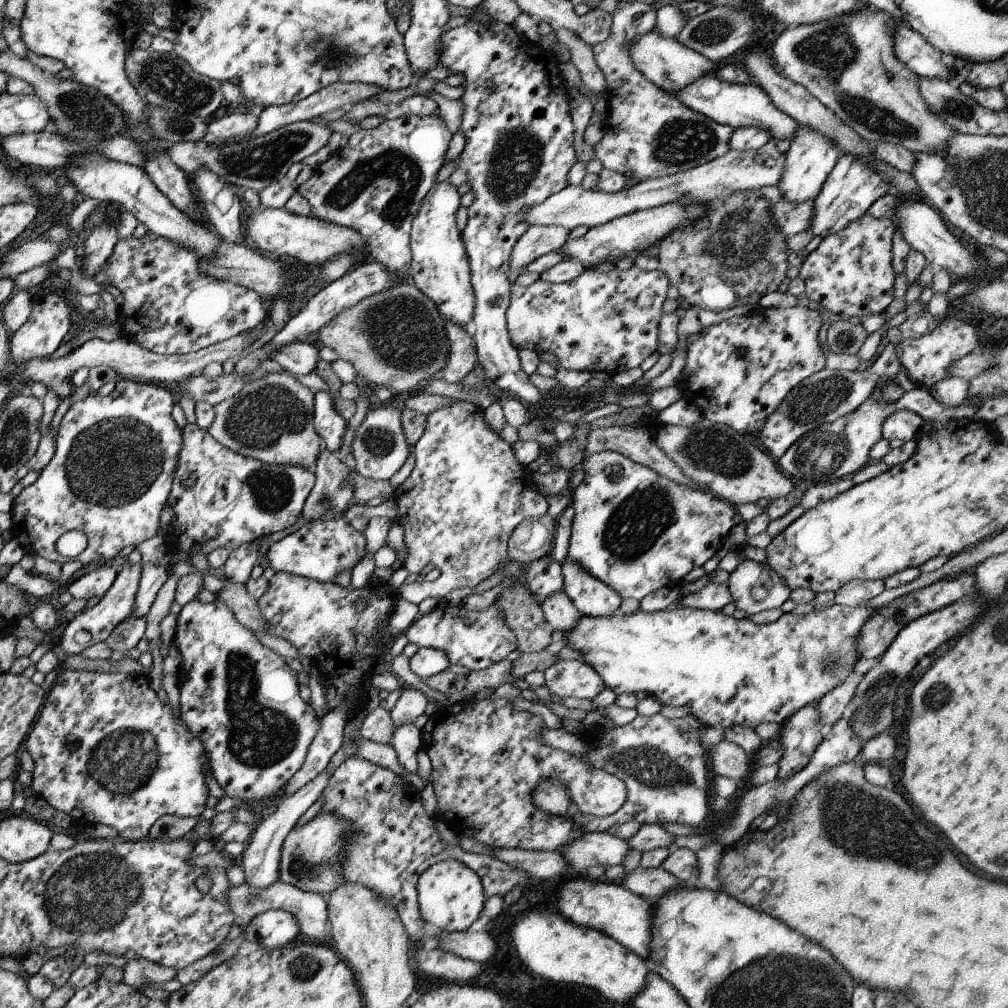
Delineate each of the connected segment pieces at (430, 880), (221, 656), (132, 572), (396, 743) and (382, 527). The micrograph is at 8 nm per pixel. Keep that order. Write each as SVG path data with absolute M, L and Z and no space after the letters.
M447 860L429 866L417 882L417 904L419 916L425 924L431 924L447 934L465 932L481 914L485 902L481 878L461 862Z
M193 600L185 604L175 618L173 646L177 646L181 654L181 688L177 702L183 726L203 744L209 770L225 796L257 806L261 798L275 794L303 766L311 740L319 730L319 718L299 694L297 672L283 662L283 656L261 646L253 632L243 628L221 600Z
M119 564L119 574L115 576L115 582L105 592L105 596L91 608L81 614L75 614L75 618L65 626L65 630L59 636L59 648L65 656L69 654L81 654L89 646L95 646L99 642L105 642L105 638L111 634L111 630L121 624L133 610L133 600L139 590L139 578L141 578L141 564Z
M401 724L401 726L395 728L389 744L393 746L397 760L405 768L405 772L417 774L415 754L421 748L421 730L415 724Z
M369 518L367 526L363 528L363 538L365 538L365 548L367 548L367 554L363 560L359 560L359 564L353 566L351 570L351 588L365 588L367 584L371 584L371 574L375 570L375 564L373 564L373 554L377 552L377 548L385 546L385 538L387 538L387 532L389 532L389 526L393 522L389 518Z

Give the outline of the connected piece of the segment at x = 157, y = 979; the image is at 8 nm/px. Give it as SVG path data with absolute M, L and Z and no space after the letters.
M133 958L125 964L121 982L131 986L133 990L141 990L141 988L157 986L157 984L171 980L171 974L173 974L171 970L167 970L155 962L149 962L145 958Z

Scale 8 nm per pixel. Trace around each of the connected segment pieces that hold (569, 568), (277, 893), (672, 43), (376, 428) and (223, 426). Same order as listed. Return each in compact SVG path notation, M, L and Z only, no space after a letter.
M563 560L561 564L563 574L563 594L575 606L581 616L591 618L605 618L619 612L621 598L603 582L589 576L583 568L579 568L571 560Z
M247 882L239 884L237 888L229 888L225 892L225 902L229 906L229 910L235 916L235 924L243 930L251 918L255 918L257 914L265 914L269 910L285 910L289 912L295 922L299 922L299 932L309 936L309 938L317 938L317 940L327 940L329 938L329 922L327 922L327 900L325 896L319 894L309 894L309 892L301 892L299 888L291 886L291 884L283 884L283 882L275 882L269 884L265 888L253 888Z
M647 32L643 36L637 36L633 40L633 44L629 46L629 58L631 64L635 66L635 70L653 86L657 86L659 90L663 90L667 96L675 96L675 92L679 92L681 88L685 88L687 84L695 82L697 78L701 78L703 74L711 74L715 72L719 66L709 62L707 58L703 58L701 54L685 48L683 44L679 44L675 38L665 38L659 36L657 32Z
M383 406L383 408L373 408L363 416L363 422L355 430L355 438L351 444L351 456L355 460L355 472L363 478L369 480L389 480L407 460L409 456L409 446L403 436L401 428L401 412Z
M267 372L263 378L243 384L237 394L215 404L213 414L215 418L207 434L223 448L243 458L255 458L267 466L301 466L315 470L317 454L323 448L313 430L315 394L291 378L289 372Z

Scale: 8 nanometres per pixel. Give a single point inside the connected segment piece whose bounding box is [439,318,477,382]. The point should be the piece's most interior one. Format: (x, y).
(461, 358)

